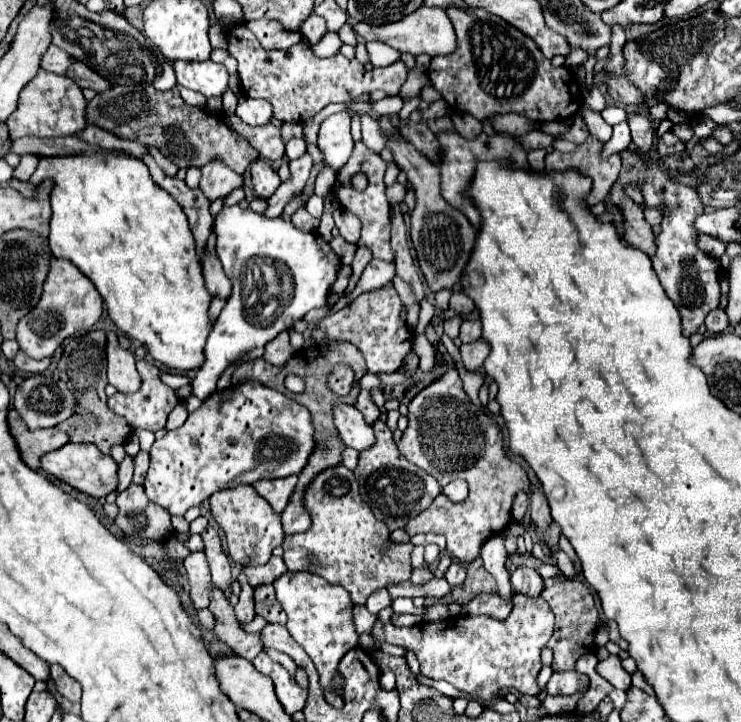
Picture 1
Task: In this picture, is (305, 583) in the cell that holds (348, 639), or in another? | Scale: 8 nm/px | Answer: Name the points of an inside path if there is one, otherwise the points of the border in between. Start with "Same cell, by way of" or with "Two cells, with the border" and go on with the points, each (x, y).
Same cell, by way of (337, 619)

